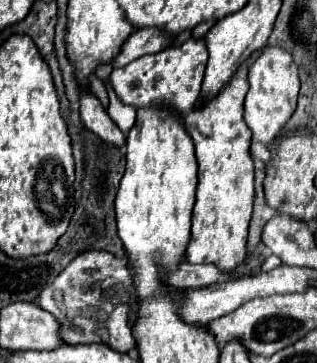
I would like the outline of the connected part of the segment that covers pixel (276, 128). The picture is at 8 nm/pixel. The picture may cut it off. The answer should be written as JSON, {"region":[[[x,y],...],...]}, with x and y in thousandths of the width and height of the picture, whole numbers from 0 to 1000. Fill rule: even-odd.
{"region":[[[836,127],[836,143],[785,187],[785,253],[773,264],[773,336],[798,364],[798,391],[855,397],[893,358],[937,292],[943,209],[918,149],[893,132]]]}

